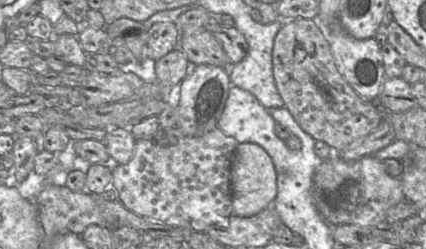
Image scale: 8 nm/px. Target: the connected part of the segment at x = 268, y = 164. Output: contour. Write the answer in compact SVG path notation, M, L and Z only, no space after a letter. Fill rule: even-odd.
M239 143L231 164L233 215L251 217L272 206L277 195L276 170L267 152L256 143Z

